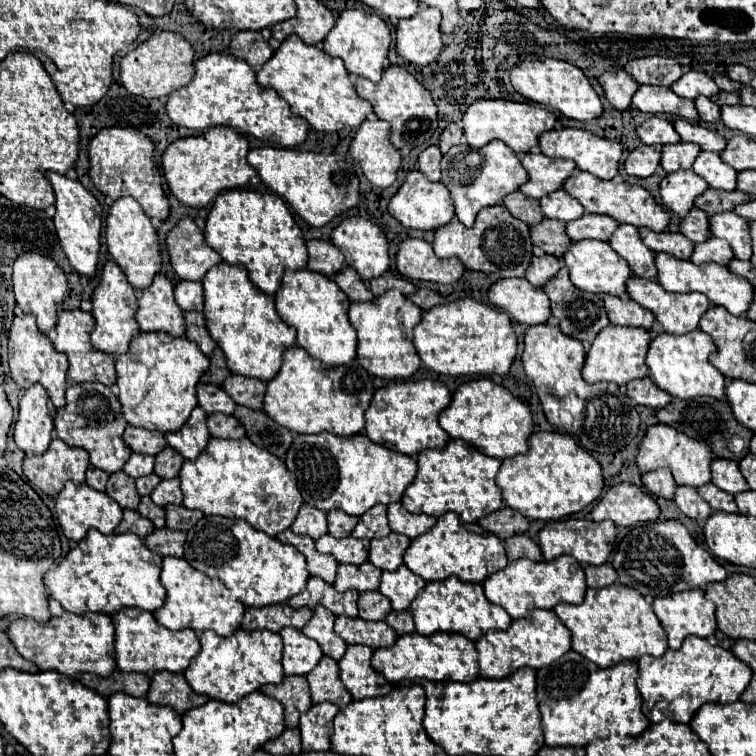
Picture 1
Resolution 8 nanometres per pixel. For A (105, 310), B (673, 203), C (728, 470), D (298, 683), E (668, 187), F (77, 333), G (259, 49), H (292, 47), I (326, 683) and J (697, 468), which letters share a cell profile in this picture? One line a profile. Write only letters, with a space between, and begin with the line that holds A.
A
B E
C
D
F
G
H
I
J

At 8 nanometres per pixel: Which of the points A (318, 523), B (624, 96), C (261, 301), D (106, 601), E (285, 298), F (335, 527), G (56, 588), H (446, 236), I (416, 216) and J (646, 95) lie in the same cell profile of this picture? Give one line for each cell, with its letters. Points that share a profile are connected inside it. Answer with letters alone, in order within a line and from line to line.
A
B
C
D G
E
F
H
I
J

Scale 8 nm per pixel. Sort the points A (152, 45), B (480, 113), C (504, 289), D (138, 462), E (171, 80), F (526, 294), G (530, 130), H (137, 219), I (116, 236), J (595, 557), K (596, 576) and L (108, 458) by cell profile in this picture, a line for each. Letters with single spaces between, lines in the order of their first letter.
A E
B G
C F
D
H I
J
K
L

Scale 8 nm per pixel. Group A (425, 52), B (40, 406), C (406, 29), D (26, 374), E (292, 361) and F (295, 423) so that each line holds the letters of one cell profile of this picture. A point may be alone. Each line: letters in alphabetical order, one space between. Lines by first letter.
A C
B
D
E F

